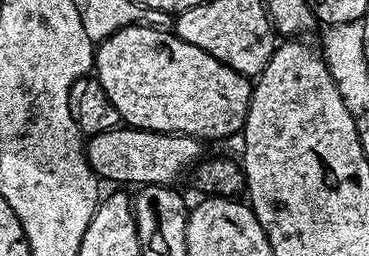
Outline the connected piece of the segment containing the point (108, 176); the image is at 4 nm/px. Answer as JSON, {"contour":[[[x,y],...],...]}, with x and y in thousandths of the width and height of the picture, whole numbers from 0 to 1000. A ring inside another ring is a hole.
{"contour":[[[322,492],[287,508],[276,520],[247,527],[230,566],[230,609],[247,660],[255,664],[260,688],[304,727],[347,727],[336,719],[369,719],[366,727],[388,727],[396,719],[450,719],[474,723],[499,672],[509,668],[545,621],[545,586],[550,566],[545,551],[520,531],[480,531],[474,520],[442,520],[385,512],[377,500],[350,500],[344,492]]]}

